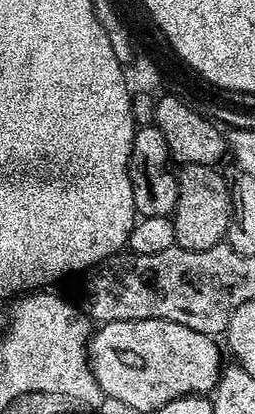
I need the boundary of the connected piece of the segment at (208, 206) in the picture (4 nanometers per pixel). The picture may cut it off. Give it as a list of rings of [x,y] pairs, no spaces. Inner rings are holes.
[[[184,164],[178,169],[179,193],[173,213],[173,230],[178,247],[185,250],[209,250],[224,243],[233,224],[233,192],[229,180],[215,166]]]

